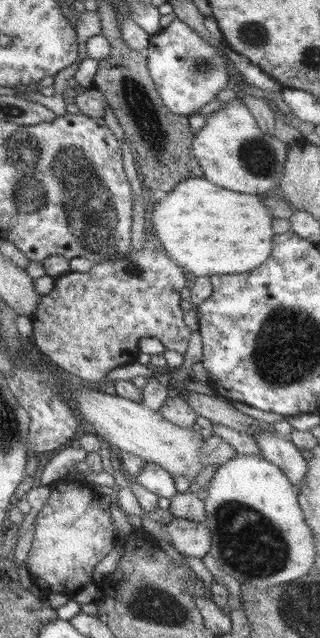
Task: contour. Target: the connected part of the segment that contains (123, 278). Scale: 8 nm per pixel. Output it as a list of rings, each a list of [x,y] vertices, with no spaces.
[[[151,226],[145,231],[146,244],[142,250],[132,249],[128,255],[96,263],[89,272],[70,271],[55,278],[53,289],[40,297],[38,310],[31,317],[32,345],[63,374],[87,385],[96,385],[113,368],[137,361],[140,338],[157,338],[168,350],[184,356],[192,329],[184,323],[181,290],[186,288],[190,278],[188,271],[177,265],[156,238]]]

